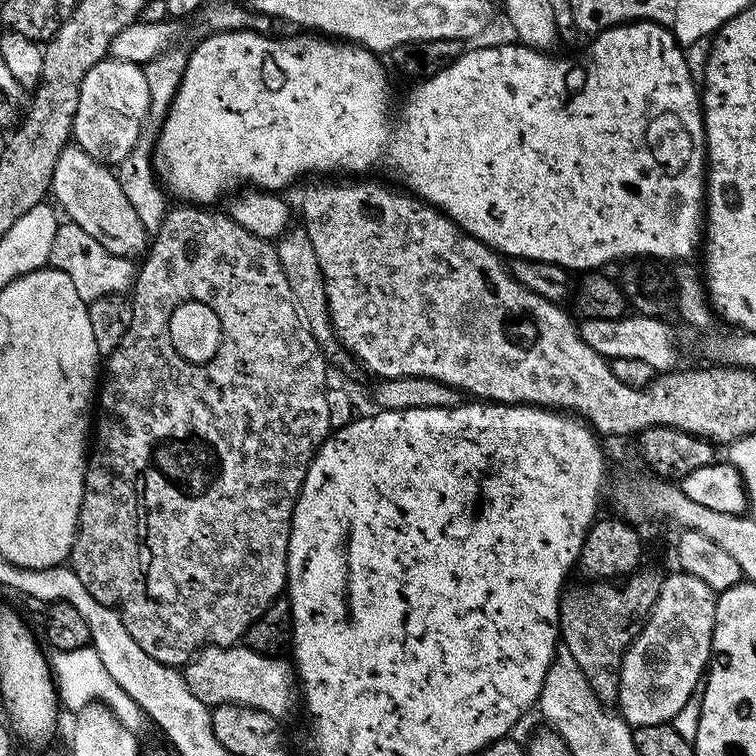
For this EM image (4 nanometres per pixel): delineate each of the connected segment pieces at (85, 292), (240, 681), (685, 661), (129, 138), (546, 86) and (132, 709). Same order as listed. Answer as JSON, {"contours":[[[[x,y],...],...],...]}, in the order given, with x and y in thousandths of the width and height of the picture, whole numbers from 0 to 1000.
{"contours":[[[[85,294],[75,300],[74,319],[69,327],[69,344],[73,353],[81,356],[98,373],[103,394],[120,399],[136,392],[156,392],[173,382],[183,358],[181,351],[171,340],[152,339],[140,332],[119,310],[107,307],[94,294]]],[[[321,854],[271,857],[242,880],[241,888],[251,918],[257,918],[262,929],[276,934],[313,931],[374,950],[386,931],[386,910],[389,915],[389,889],[377,873],[348,868]]],[[[898,754],[890,757],[890,762],[889,758],[880,761],[876,786],[870,786],[870,796],[865,796],[857,821],[831,856],[823,876],[817,942],[836,960],[882,958],[890,952],[897,939],[902,939],[907,923],[913,923],[913,918],[918,918],[918,913],[927,909],[929,896],[942,870],[942,835],[948,784],[942,783],[934,775],[934,770],[927,770],[913,759]]],[[[147,77],[131,79],[106,115],[103,151],[95,168],[99,189],[134,217],[157,220],[167,204],[177,198],[190,157],[196,155],[197,140],[198,119],[193,119],[187,86]]],[[[839,26],[833,32],[819,32],[800,42],[787,44],[783,65],[758,85],[751,79],[734,79],[725,74],[730,71],[724,67],[700,63],[687,56],[630,63],[626,69],[624,65],[616,66],[599,85],[590,87],[585,98],[574,98],[567,106],[557,106],[549,112],[550,118],[541,124],[540,140],[534,146],[534,164],[540,169],[517,169],[513,165],[513,148],[503,139],[501,111],[508,95],[497,81],[501,79],[499,70],[488,69],[475,58],[446,56],[418,45],[392,45],[397,48],[369,53],[361,45],[332,40],[282,41],[275,46],[280,48],[272,49],[259,65],[249,69],[246,93],[206,185],[204,221],[208,234],[226,258],[229,254],[234,259],[234,266],[255,272],[280,272],[295,254],[306,255],[319,246],[369,255],[376,251],[370,249],[384,247],[396,233],[407,233],[411,228],[487,230],[491,222],[501,220],[503,210],[513,201],[513,222],[538,253],[554,265],[573,270],[611,306],[620,307],[672,341],[712,341],[771,362],[798,356],[798,349],[810,349],[813,344],[836,347],[847,341],[841,339],[864,339],[868,344],[885,347],[914,345],[927,327],[929,308],[934,302],[934,192],[929,127],[922,107],[921,111],[915,107],[915,95],[905,75],[906,65],[880,33]]],[[[119,854],[91,862],[70,861],[66,882],[74,902],[77,926],[83,935],[86,931],[94,939],[104,939],[115,931],[135,929],[153,946],[156,955],[161,955],[161,960],[167,960],[173,968],[184,970],[185,962],[193,958],[193,948],[183,929],[177,929],[177,923],[172,923],[172,918],[167,918],[167,913],[161,913],[161,907],[156,907],[151,897],[146,897],[140,881],[135,881],[135,870],[130,870],[130,865]]]]}

